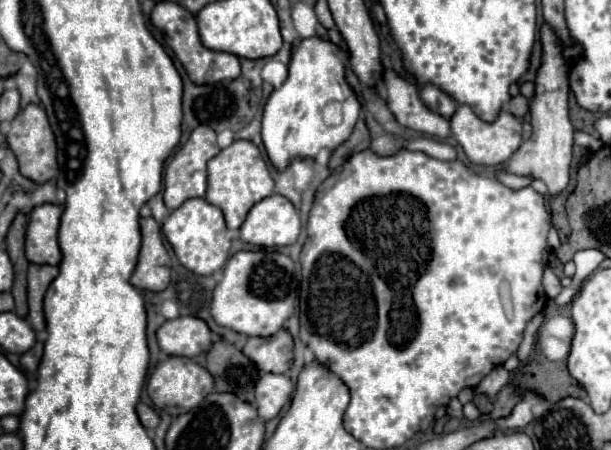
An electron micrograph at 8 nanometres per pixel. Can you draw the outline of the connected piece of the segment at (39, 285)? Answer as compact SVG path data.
M29 265L27 275L27 297L29 297L29 315L27 323L35 331L45 329L45 317L43 317L43 295L49 287L49 283L57 277L59 269L51 265Z

